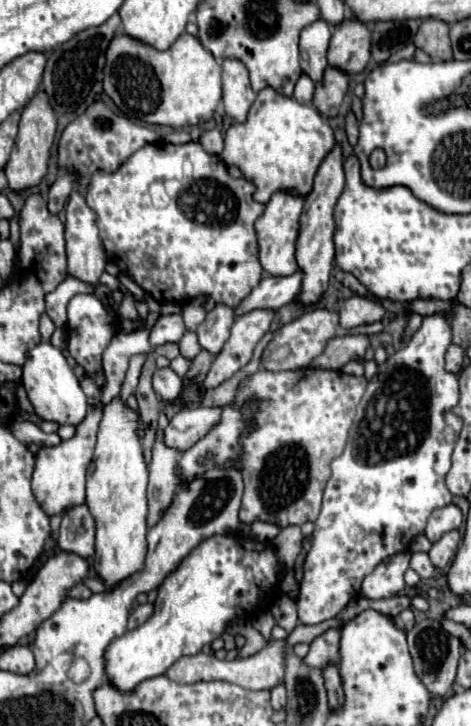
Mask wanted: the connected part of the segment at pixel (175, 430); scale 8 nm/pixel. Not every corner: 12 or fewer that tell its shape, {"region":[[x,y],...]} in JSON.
{"region":[[184,407],[164,443],[186,451],[218,421],[218,407]]}

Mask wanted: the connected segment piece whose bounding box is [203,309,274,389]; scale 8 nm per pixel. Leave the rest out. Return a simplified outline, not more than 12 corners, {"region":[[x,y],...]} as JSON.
{"region":[[272,309],[236,319],[203,382],[218,387],[252,359]]}

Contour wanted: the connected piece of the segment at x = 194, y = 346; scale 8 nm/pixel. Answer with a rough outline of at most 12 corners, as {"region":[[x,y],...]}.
{"region":[[188,331],[180,339],[180,353],[186,359],[198,355],[198,335]]}

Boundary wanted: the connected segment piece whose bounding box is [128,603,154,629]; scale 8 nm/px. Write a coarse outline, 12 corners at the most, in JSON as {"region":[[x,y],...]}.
{"region":[[150,603],[138,605],[128,617],[128,629],[142,625],[152,615]]}

